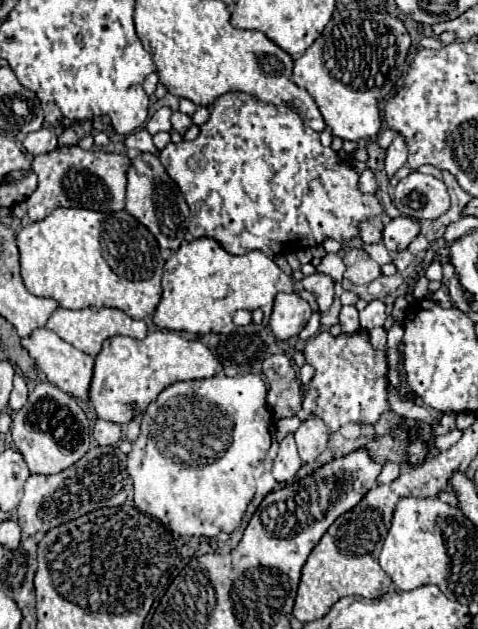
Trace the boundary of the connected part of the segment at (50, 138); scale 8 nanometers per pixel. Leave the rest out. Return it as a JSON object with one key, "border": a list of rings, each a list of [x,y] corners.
{"border":[[[42,127],[40,131],[34,131],[34,133],[28,133],[26,139],[22,141],[24,149],[30,153],[30,155],[42,155],[42,153],[50,153],[58,147],[56,143],[56,133],[50,131],[48,127]]]}

